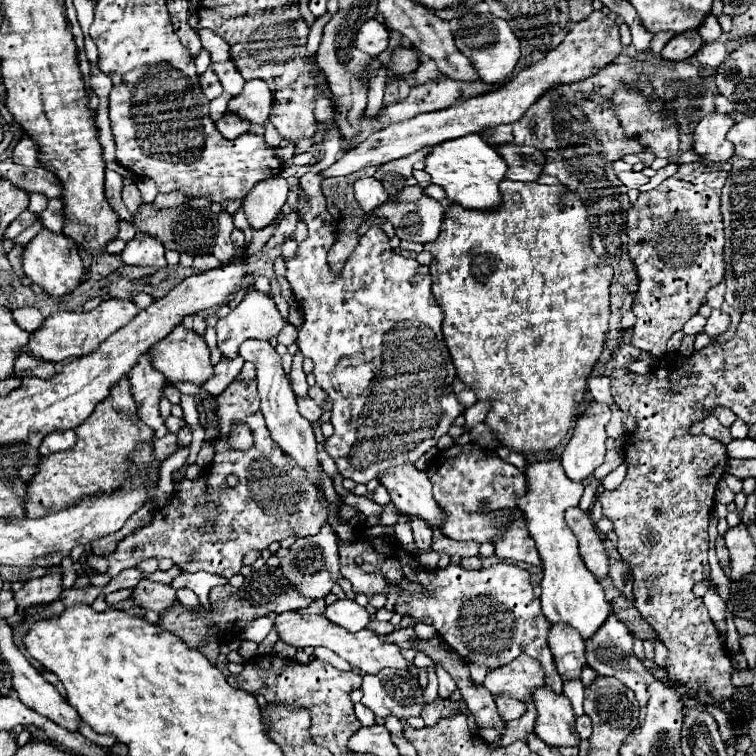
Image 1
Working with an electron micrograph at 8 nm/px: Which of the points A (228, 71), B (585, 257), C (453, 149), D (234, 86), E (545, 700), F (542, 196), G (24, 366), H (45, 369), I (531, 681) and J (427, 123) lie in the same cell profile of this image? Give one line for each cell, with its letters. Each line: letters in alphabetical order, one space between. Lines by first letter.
A D
B F
C
E
G H
I
J

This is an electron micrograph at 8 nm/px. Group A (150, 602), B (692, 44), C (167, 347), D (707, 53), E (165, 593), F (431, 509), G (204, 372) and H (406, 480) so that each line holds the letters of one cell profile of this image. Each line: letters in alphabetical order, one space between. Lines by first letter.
A E
B
C G
D
F H

